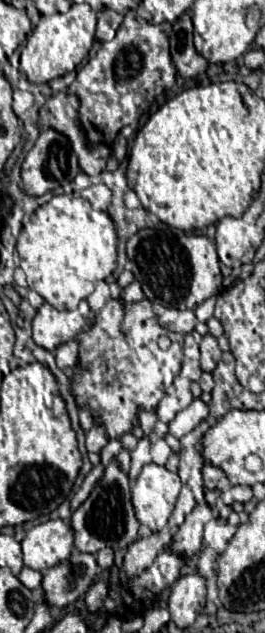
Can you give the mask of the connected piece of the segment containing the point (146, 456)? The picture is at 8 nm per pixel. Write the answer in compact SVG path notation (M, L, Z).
M141 438L137 448L131 452L131 470L129 470L129 478L131 482L135 482L135 478L139 476L141 468L145 464L151 462L151 454L149 454L149 440L147 438Z

